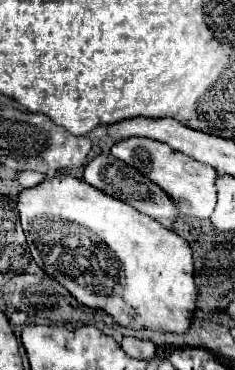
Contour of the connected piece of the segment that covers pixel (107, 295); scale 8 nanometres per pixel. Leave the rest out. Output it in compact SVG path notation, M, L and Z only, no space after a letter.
M55 175L35 187L23 189L17 197L17 209L31 257L81 305L101 309L127 327L151 327L169 333L185 333L189 329L191 313L197 301L193 257L189 243L175 231L71 175Z

